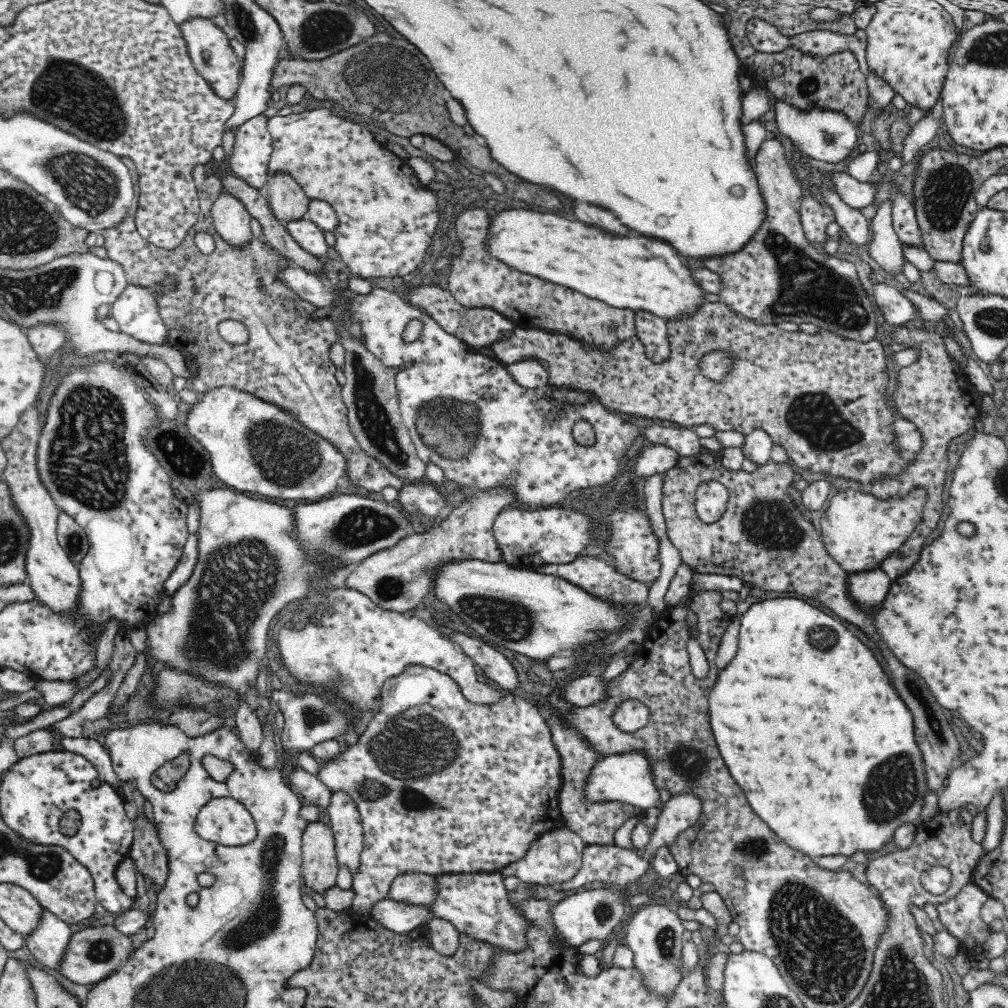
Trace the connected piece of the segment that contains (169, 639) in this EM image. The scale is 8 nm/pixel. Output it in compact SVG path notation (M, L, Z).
M218 488L218 490L206 490L200 494L201 518L200 528L198 528L198 562L194 568L192 576L172 595L172 610L168 614L157 615L154 620L148 626L146 626L147 642L150 643L150 653L154 662L162 661L166 665L174 665L178 667L180 671L190 671L190 673L198 673L198 675L204 675L206 679L216 681L216 683L226 683L226 685L236 689L240 696L245 693L247 684L250 681L256 681L256 675L258 672L258 663L261 662L261 658L266 652L266 639L268 637L268 624L270 620L274 618L274 615L283 610L285 606L291 600L301 598L306 594L307 578L310 575L316 573L323 573L327 571L327 566L324 568L317 568L315 564L309 564L305 562L305 556L303 551L299 550L297 540L294 536L292 521L292 510L290 508L282 508L282 506L276 506L276 504L270 504L270 502L264 502L264 500L252 500L244 494L238 494L234 490L228 490L228 488Z

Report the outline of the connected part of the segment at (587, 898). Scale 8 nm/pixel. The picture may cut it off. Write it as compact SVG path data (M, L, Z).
M624 888L622 892L612 892L606 889L594 889L583 891L566 897L562 902L552 906L552 917L554 923L562 935L562 939L574 947L588 942L588 940L599 940L606 942L614 928L618 926L627 916L628 910L623 908L621 898L625 895Z

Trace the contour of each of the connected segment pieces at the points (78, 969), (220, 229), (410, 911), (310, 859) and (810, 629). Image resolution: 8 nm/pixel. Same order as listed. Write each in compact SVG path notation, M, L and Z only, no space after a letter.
M114 926L81 929L71 934L55 970L72 982L94 985L122 966L134 950L130 940L129 936L118 932Z
M221 193L211 206L211 217L217 237L232 249L245 251L253 240L250 229L251 214L246 207L228 193Z
M388 898L377 900L368 912L379 926L396 934L412 932L432 918L428 906L411 906Z
M318 821L309 822L302 836L301 877L308 890L324 896L336 884L338 863L332 829Z
M795 597L759 601L741 616L740 624L738 654L734 656L734 660L728 662L724 670L719 671L709 694L709 718L718 742L717 746L720 748L719 752L724 756L723 760L728 764L731 776L736 778L735 782L744 788L754 812L760 815L764 822L768 822L772 830L791 848L812 859L836 854L850 857L857 851L865 851L870 855L872 852L879 854L879 850L893 840L892 834L902 822L912 822L918 827L920 823L915 820L920 814L922 798L926 792L926 788L922 786L926 784L924 784L924 764L920 760L920 750L914 742L912 714L908 712L904 702L896 696L886 672L880 668L872 652L864 644L860 644L844 626L840 626L824 612Z

